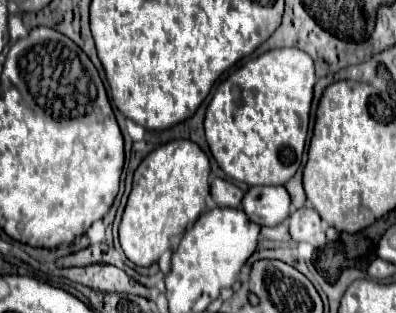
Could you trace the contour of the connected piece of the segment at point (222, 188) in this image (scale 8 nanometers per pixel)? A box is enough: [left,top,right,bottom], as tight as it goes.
[212,178,244,208]

